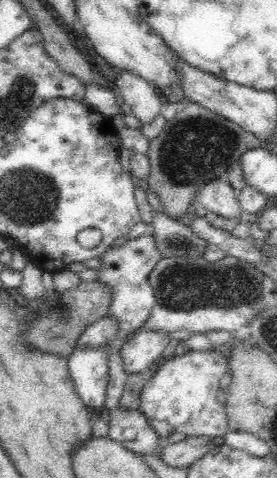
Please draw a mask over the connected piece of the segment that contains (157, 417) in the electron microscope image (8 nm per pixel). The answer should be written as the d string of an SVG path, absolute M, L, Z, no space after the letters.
M219 347L206 350L188 349L181 355L165 358L144 385L139 410L149 420L162 442L171 430L185 436L202 435L220 441L229 430L225 405L218 400L220 379L226 373L228 358Z

